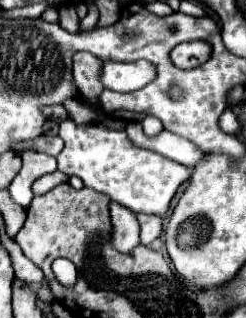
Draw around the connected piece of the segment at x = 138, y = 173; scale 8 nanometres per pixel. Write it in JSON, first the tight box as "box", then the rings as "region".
{"box":[57,119,191,215],"region":[[[65,119],[59,125],[59,137],[65,141],[63,151],[57,157],[59,171],[65,175],[77,175],[85,187],[111,197],[111,201],[129,207],[133,213],[165,215],[179,185],[191,177],[191,169],[183,167],[155,151],[135,147],[127,139],[125,131],[107,129],[103,123],[77,125],[73,119]]]}

